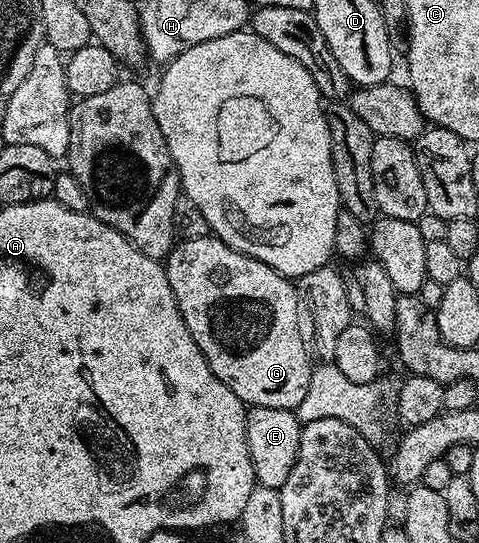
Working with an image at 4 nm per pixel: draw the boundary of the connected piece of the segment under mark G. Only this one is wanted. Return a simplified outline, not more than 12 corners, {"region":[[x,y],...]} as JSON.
{"region":[[211,234],[166,270],[218,381],[295,411],[295,282]]}

